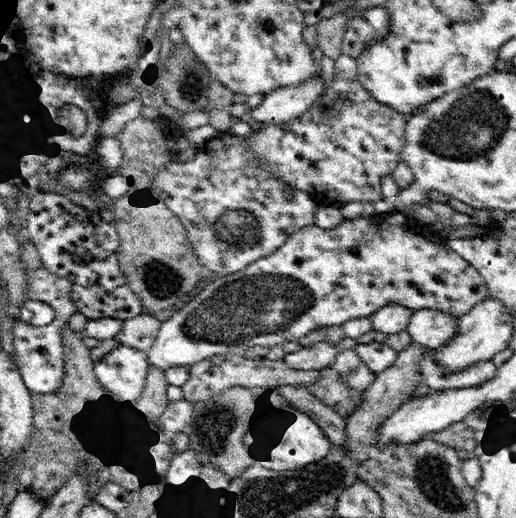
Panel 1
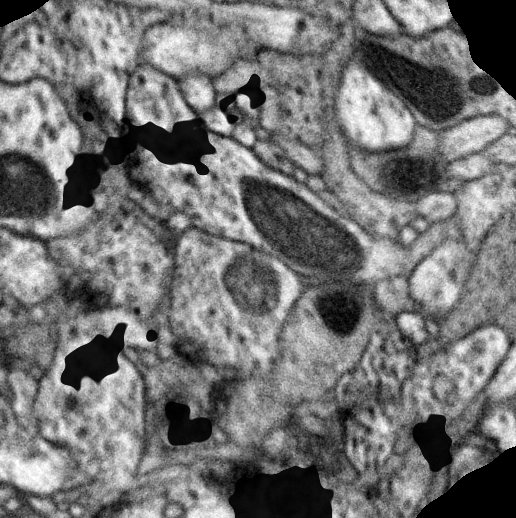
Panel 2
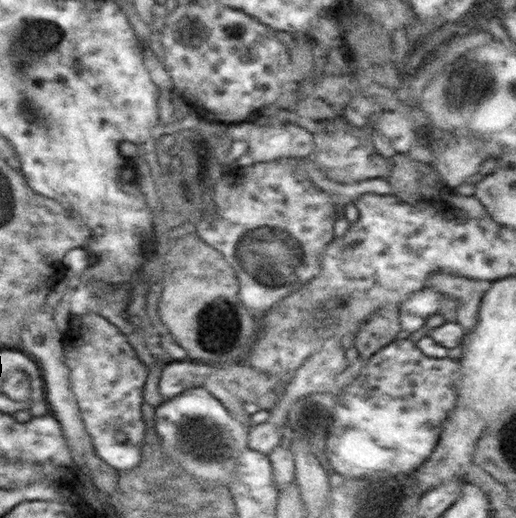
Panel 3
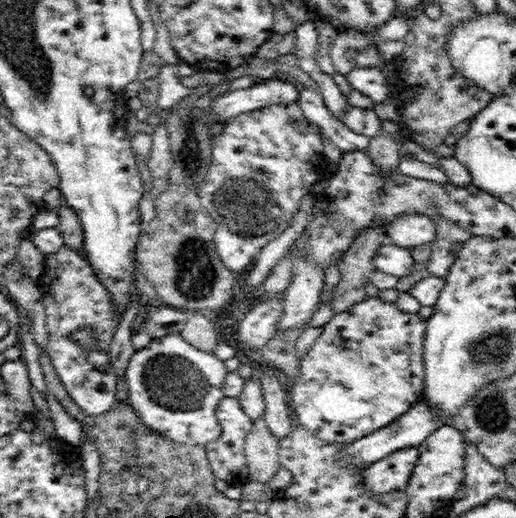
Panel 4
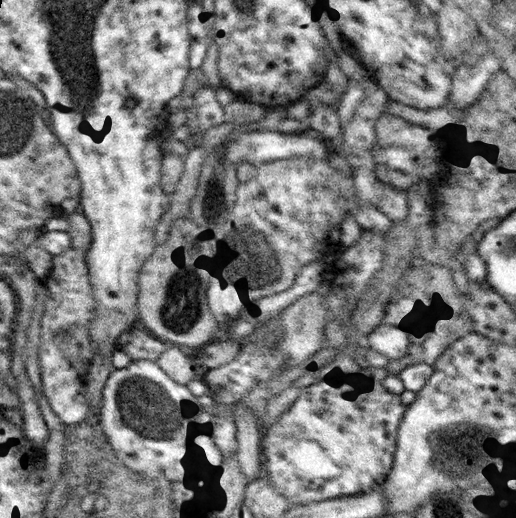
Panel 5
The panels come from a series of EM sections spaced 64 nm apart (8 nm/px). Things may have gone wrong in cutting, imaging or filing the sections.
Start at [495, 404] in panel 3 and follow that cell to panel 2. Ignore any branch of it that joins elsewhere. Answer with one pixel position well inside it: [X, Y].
[177, 50]

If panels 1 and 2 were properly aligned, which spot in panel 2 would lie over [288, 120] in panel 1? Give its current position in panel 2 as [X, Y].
[126, 315]

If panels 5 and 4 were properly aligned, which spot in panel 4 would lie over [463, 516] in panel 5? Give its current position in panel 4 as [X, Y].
[507, 415]

